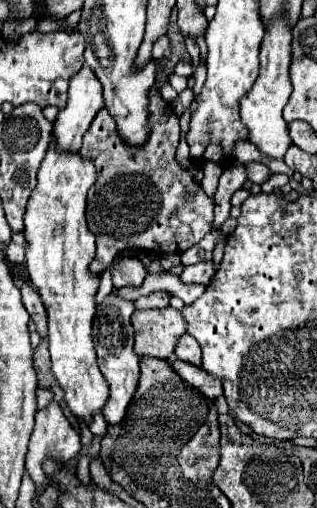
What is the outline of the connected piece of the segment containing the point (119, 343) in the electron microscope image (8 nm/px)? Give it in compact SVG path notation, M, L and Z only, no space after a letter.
M107 295L105 301L101 305L97 305L97 313L93 319L93 341L95 341L95 349L97 349L99 369L111 387L109 403L103 409L105 421L109 425L117 425L123 421L125 411L127 411L131 397L135 395L137 383L139 383L139 373L141 373L139 361L141 359L137 355L133 355L133 327L129 323L133 311L135 311L133 301L123 301L113 295Z

